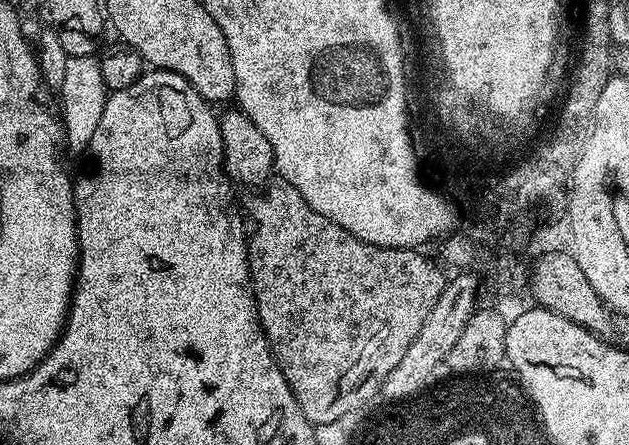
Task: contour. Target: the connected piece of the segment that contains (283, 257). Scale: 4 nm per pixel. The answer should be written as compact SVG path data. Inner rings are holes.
M241 109L233 110L221 112L218 124L222 134L222 144L224 145L225 169L236 192L237 202L245 214L256 217L258 222L256 233L249 236L248 239L250 285L254 293L254 300L258 306L258 320L263 333L266 334L270 352L274 354L274 360L280 365L280 373L284 373L284 381L288 381L288 389L292 389L294 395L322 393L324 399L326 399L326 395L330 395L330 393L334 395L338 379L342 379L342 385L344 385L344 381L350 377L346 369L352 371L352 379L358 373L362 375L362 371L364 371L362 369L362 359L358 361L360 353L408 353L408 321L420 319L431 303L430 297L424 297L419 302L418 295L436 296L436 293L442 292L448 279L447 276L442 276L443 268L437 262L434 264L428 256L421 255L423 253L421 250L404 247L377 247L371 243L365 243L356 237L352 237L352 233L340 229L340 225L328 221L328 217L316 213L316 209L312 209L312 205L308 205L308 201L304 201L304 197L300 197L300 193L296 193L296 189L292 189L292 185L288 185L288 181L284 181L284 177L278 173L278 169L274 165L274 150L268 141L268 137L264 137L264 133L260 133L260 129L256 129L254 122Z

